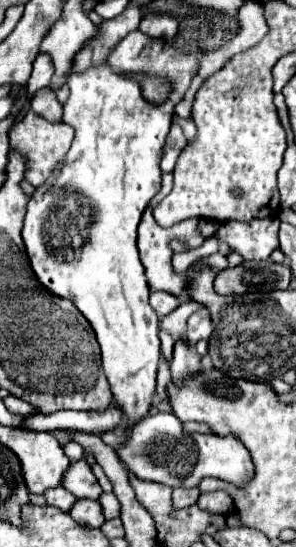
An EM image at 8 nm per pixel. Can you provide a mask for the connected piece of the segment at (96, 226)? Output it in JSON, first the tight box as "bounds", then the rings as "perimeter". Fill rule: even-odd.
{"bounds":[23,17,211,423],"perimeter":[[[185,17],[179,25],[179,33],[173,39],[153,39],[145,33],[129,33],[117,49],[109,55],[109,67],[91,67],[81,75],[71,75],[67,85],[71,95],[63,105],[63,121],[75,129],[73,145],[63,159],[59,171],[55,171],[45,185],[41,185],[29,199],[23,243],[29,257],[29,265],[37,281],[53,295],[69,299],[83,317],[91,323],[97,341],[101,345],[103,369],[111,385],[115,403],[129,417],[131,423],[143,419],[155,395],[155,375],[161,357],[161,343],[157,337],[159,319],[149,305],[149,285],[145,269],[137,253],[137,225],[147,203],[161,189],[161,157],[163,145],[173,121],[175,105],[183,99],[191,85],[191,79],[199,71],[197,55],[201,51],[201,41],[211,37],[211,25],[203,23],[199,17]],[[183,37],[187,45],[177,49],[177,39]],[[123,73],[145,73],[155,77],[165,77],[175,81],[175,89],[169,101],[163,105],[151,105],[143,99],[139,85],[125,79]]]}

